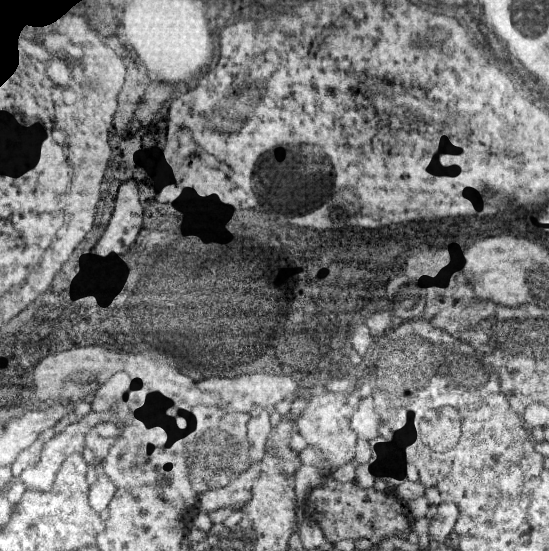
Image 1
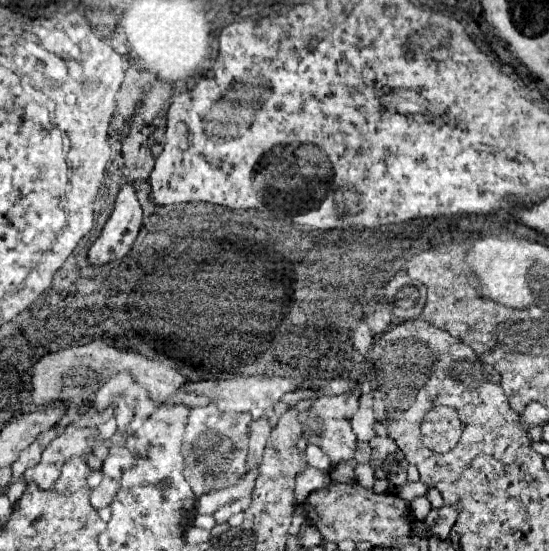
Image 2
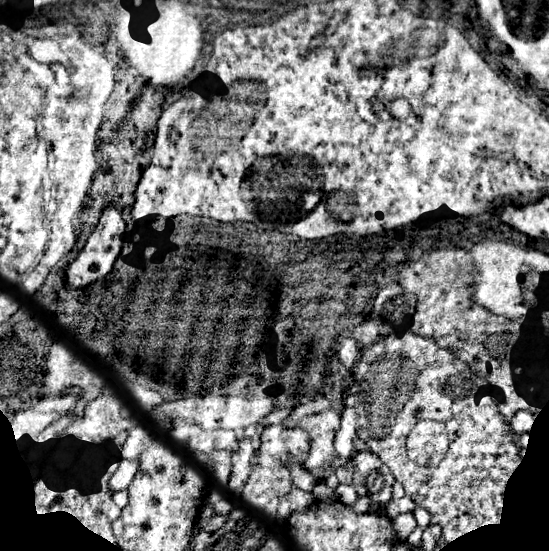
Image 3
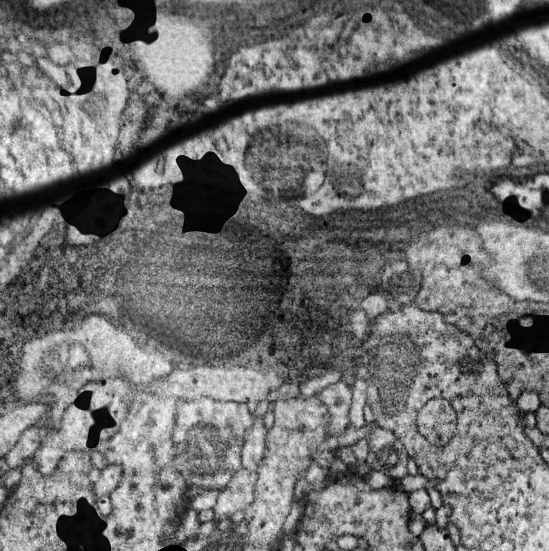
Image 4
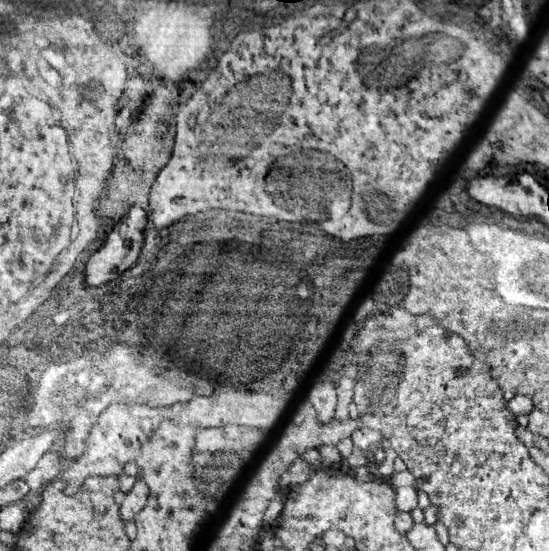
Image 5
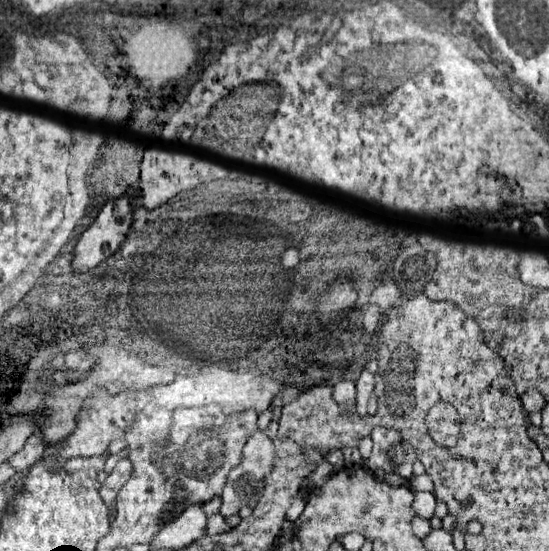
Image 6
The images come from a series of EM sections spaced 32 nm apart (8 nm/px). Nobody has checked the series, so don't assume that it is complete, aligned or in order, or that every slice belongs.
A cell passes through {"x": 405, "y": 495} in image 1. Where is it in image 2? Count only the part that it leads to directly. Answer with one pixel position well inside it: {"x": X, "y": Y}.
{"x": 411, "y": 491}

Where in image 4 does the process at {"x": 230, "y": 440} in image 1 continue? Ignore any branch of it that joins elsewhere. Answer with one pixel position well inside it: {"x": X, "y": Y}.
{"x": 208, "y": 441}

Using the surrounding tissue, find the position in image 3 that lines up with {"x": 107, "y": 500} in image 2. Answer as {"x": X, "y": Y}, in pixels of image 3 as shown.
{"x": 122, "y": 485}

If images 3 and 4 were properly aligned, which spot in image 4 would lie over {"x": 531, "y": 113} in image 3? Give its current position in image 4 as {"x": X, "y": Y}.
{"x": 526, "y": 85}

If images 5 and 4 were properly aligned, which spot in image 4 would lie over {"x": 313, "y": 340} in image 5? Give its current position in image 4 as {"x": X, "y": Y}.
{"x": 288, "y": 313}

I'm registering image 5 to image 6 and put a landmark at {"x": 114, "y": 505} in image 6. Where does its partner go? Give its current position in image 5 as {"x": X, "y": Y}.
{"x": 134, "y": 528}

